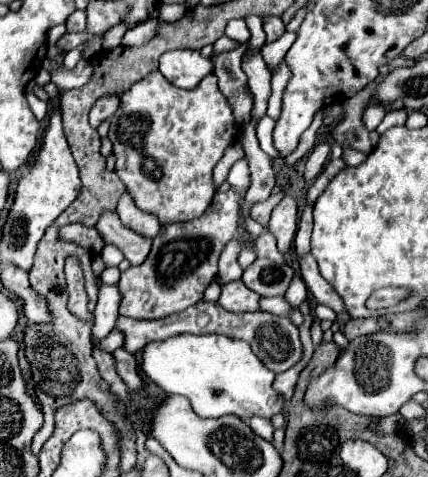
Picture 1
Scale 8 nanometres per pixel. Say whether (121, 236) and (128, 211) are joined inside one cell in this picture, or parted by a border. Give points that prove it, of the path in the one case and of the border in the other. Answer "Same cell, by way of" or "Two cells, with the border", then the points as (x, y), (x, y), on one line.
Two cells, with the border (116, 210), (119, 219), (121, 219), (125, 227), (152, 240)

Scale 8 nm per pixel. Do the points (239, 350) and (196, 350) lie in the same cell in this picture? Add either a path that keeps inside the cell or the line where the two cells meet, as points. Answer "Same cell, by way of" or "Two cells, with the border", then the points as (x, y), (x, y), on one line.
Same cell, by way of (212, 350)

